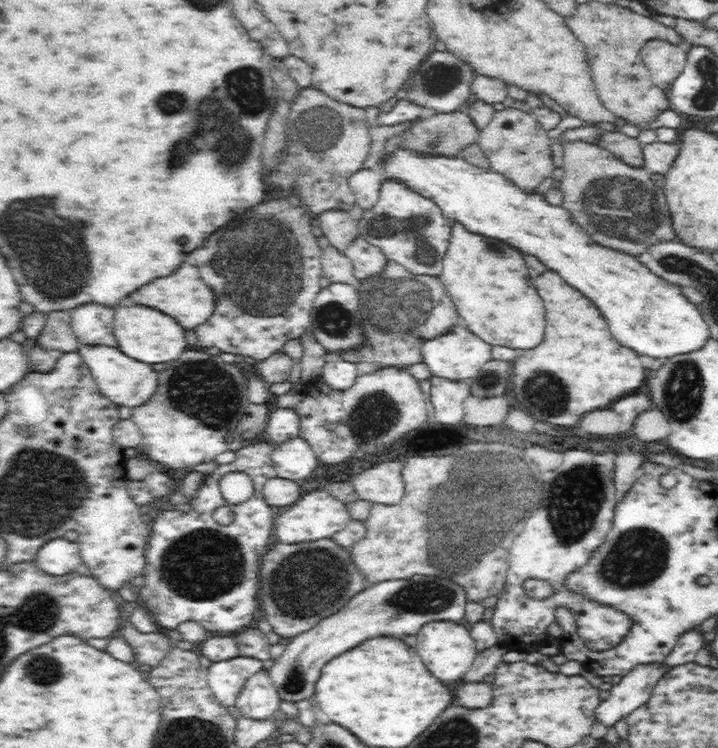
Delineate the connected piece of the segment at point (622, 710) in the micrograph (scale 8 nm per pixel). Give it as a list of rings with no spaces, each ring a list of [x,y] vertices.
[[[662,663],[638,665],[628,671],[618,684],[612,686],[610,696],[595,708],[594,720],[610,728],[626,718],[650,698],[665,672]]]

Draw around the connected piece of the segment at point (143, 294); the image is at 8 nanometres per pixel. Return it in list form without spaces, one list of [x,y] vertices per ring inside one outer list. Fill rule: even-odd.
[[[184,262],[182,268],[178,268],[178,272],[160,280],[152,280],[145,286],[146,288],[142,287],[138,292],[130,295],[128,303],[158,309],[175,318],[186,331],[194,331],[214,314],[217,296],[214,296],[214,292],[204,284],[204,280],[198,274],[198,268],[188,262]]]

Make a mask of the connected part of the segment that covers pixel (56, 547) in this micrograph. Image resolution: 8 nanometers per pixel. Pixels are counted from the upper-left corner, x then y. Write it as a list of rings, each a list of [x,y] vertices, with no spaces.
[[[62,537],[49,541],[38,552],[36,565],[48,575],[54,576],[64,576],[76,571],[76,568],[80,566],[81,557],[75,540],[71,537],[66,539]]]

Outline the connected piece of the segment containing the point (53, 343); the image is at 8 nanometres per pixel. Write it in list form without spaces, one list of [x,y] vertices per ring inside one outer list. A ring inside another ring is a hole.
[[[68,311],[48,313],[44,328],[35,344],[48,350],[76,353],[81,344],[72,330],[70,313]]]

